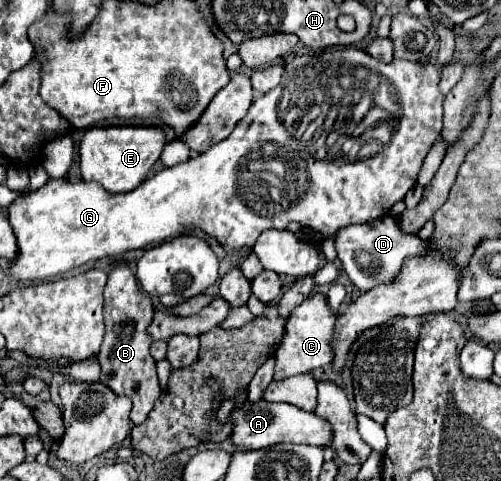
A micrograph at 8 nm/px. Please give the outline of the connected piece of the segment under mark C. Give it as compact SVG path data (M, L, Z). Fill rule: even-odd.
M313 293L309 295L303 303L293 307L287 327L285 327L285 337L281 347L275 351L275 375L273 379L285 379L289 375L299 375L299 373L311 373L317 367L325 367L333 361L333 333L337 325L337 313L329 309L329 301L325 301L323 293Z

